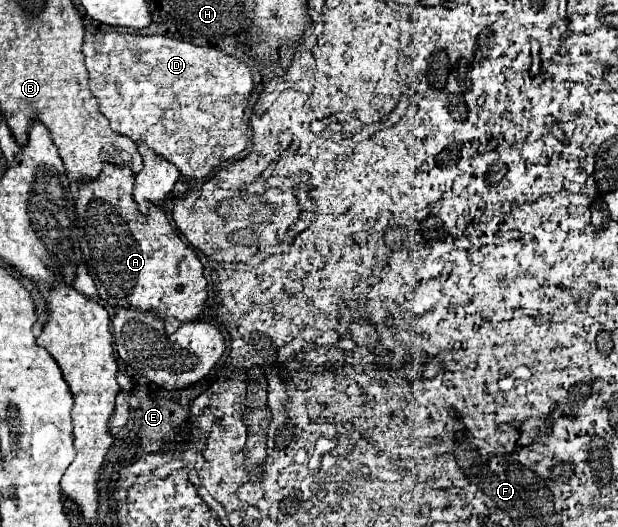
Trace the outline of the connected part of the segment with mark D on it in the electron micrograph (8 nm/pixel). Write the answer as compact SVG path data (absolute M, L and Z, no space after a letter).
M97 32L95 36L85 36L83 54L91 78L89 88L99 102L99 110L111 122L111 128L133 142L145 142L155 154L175 164L185 178L203 180L215 174L223 162L237 158L245 150L249 142L245 108L253 92L251 68L245 62L219 50L167 36L139 36L127 32Z

